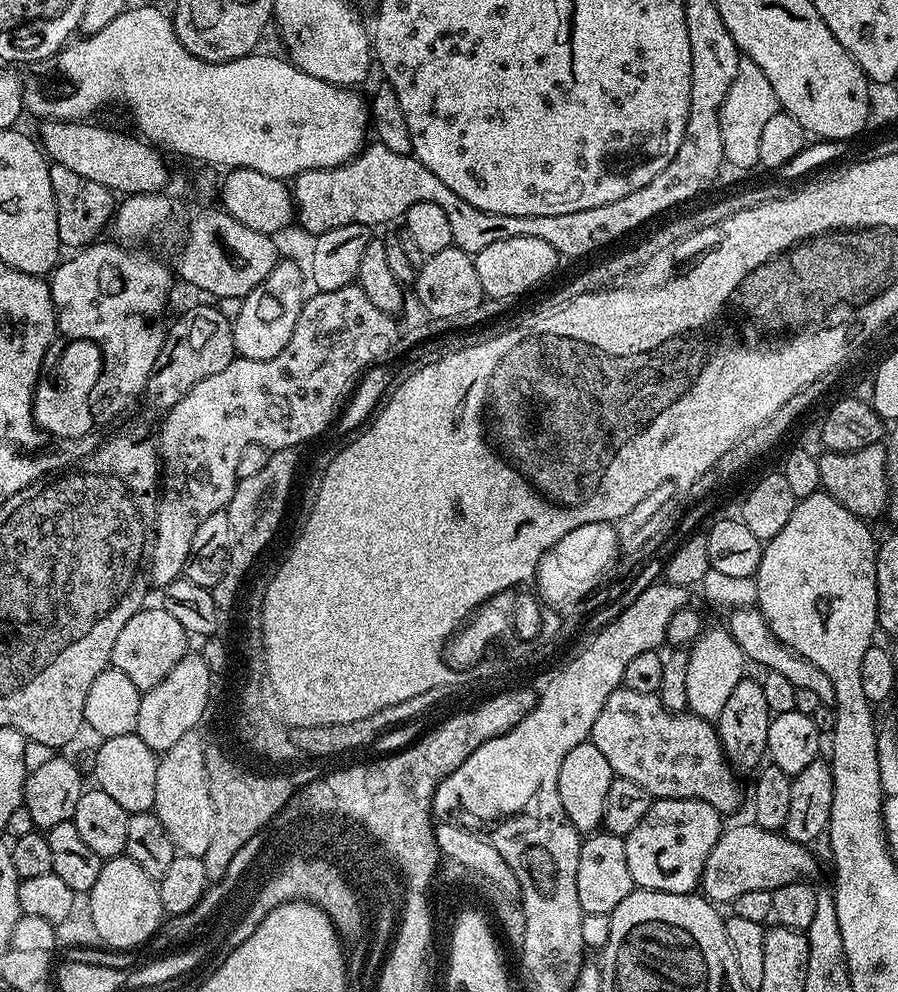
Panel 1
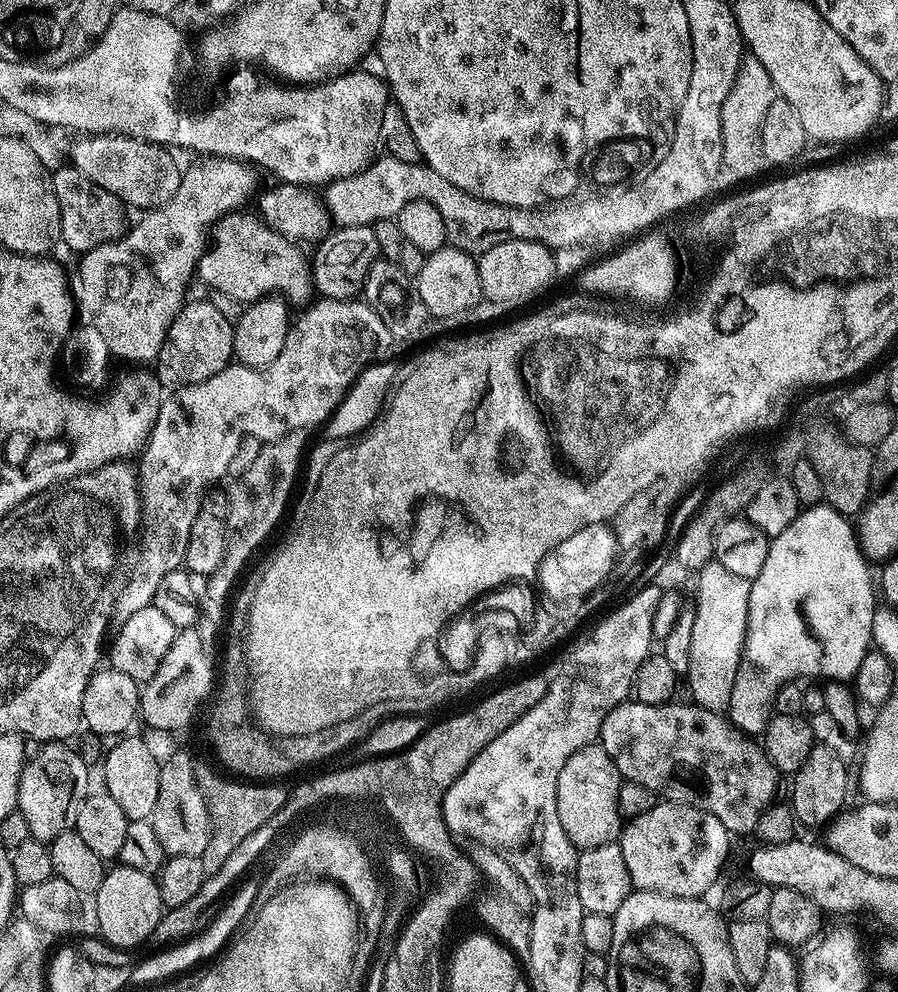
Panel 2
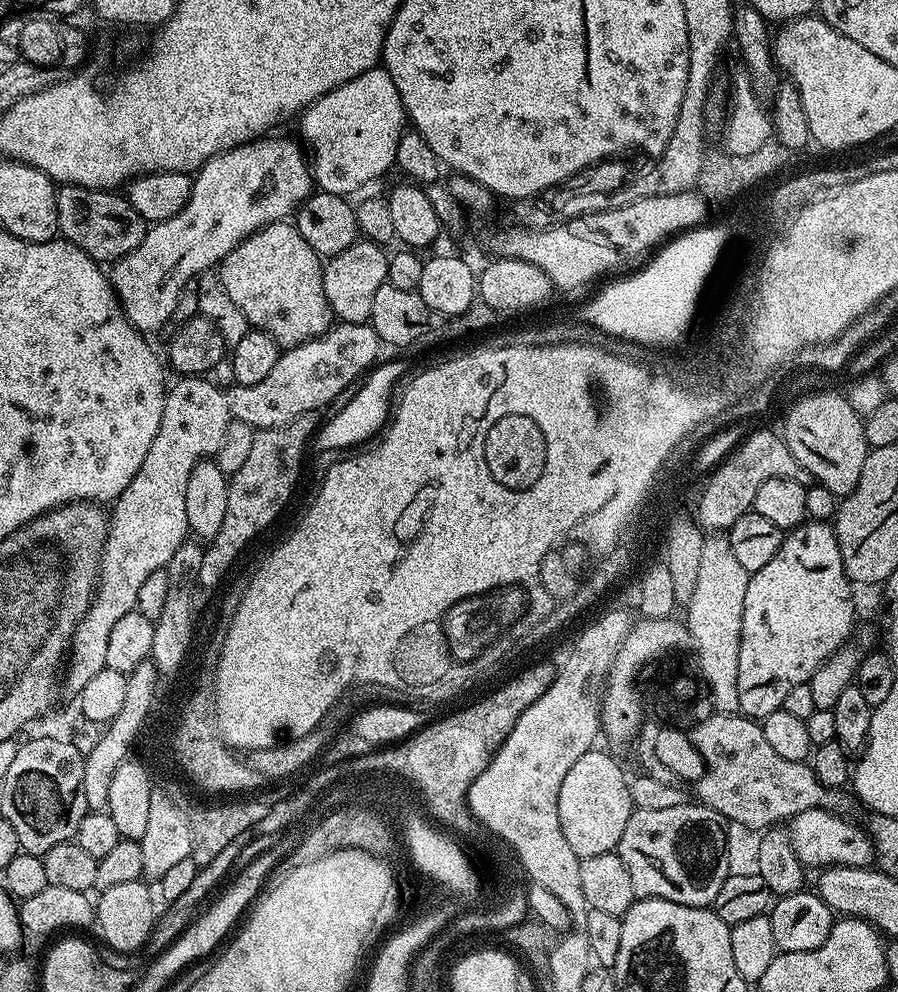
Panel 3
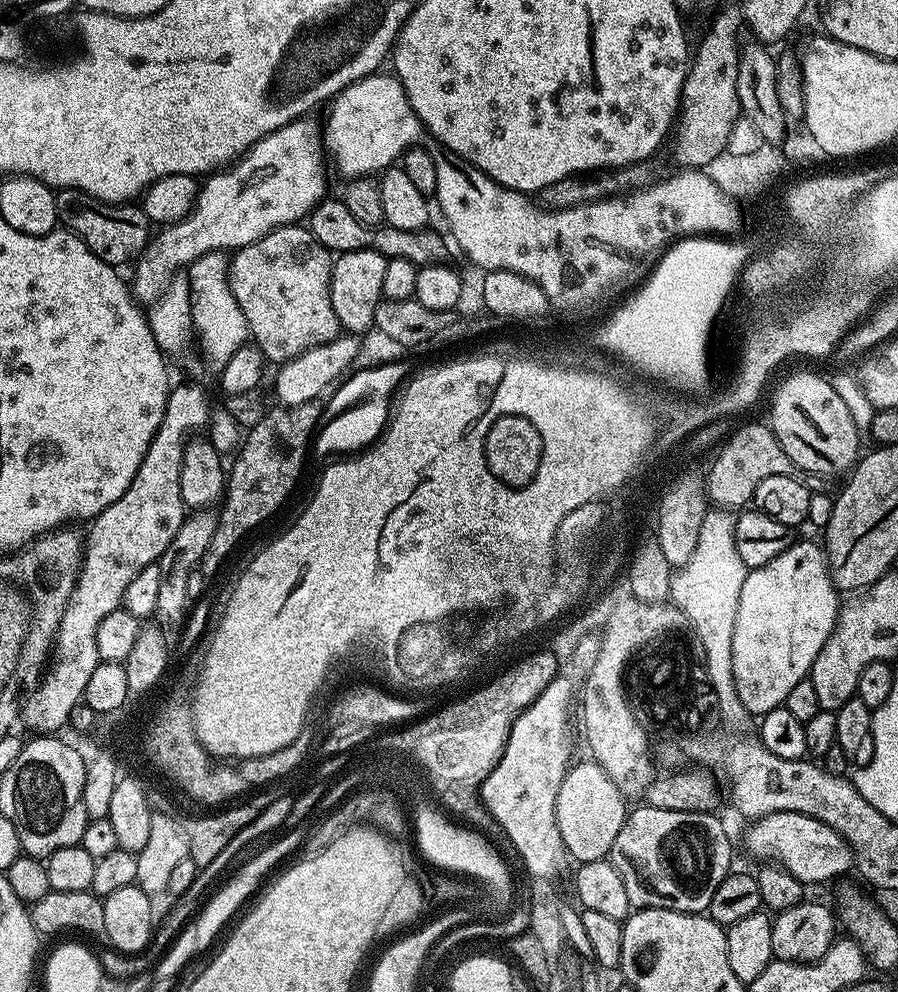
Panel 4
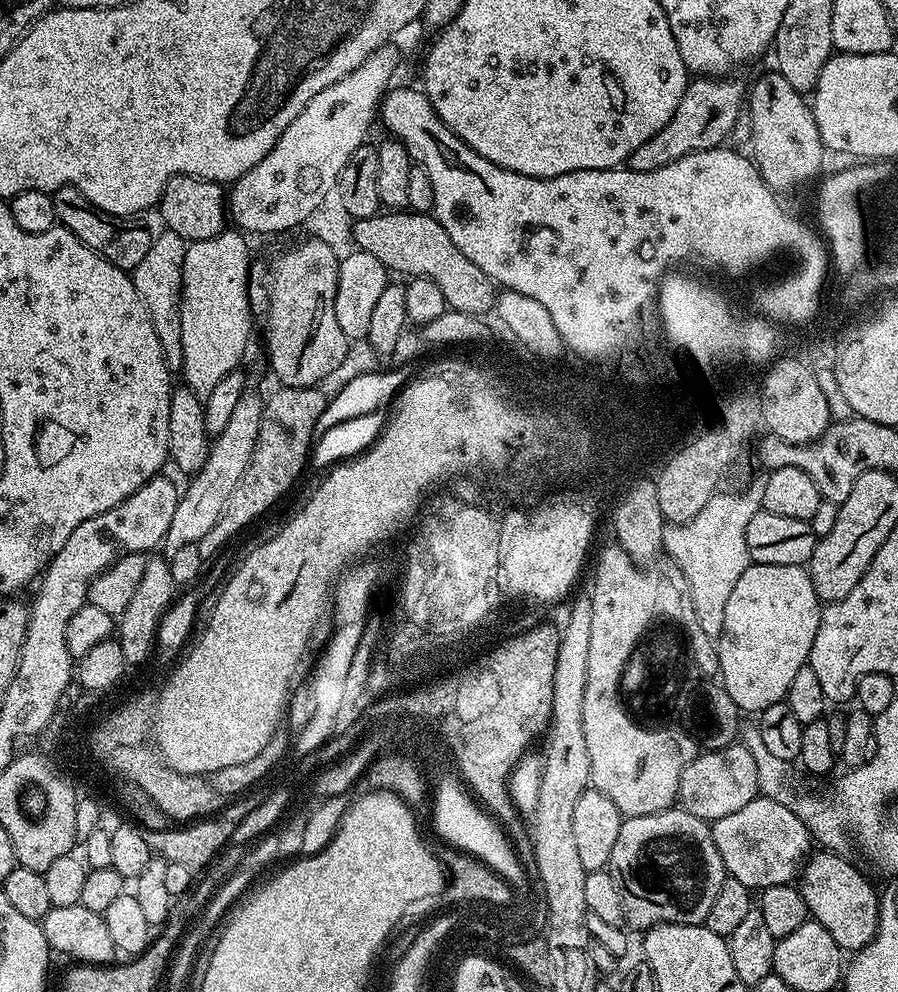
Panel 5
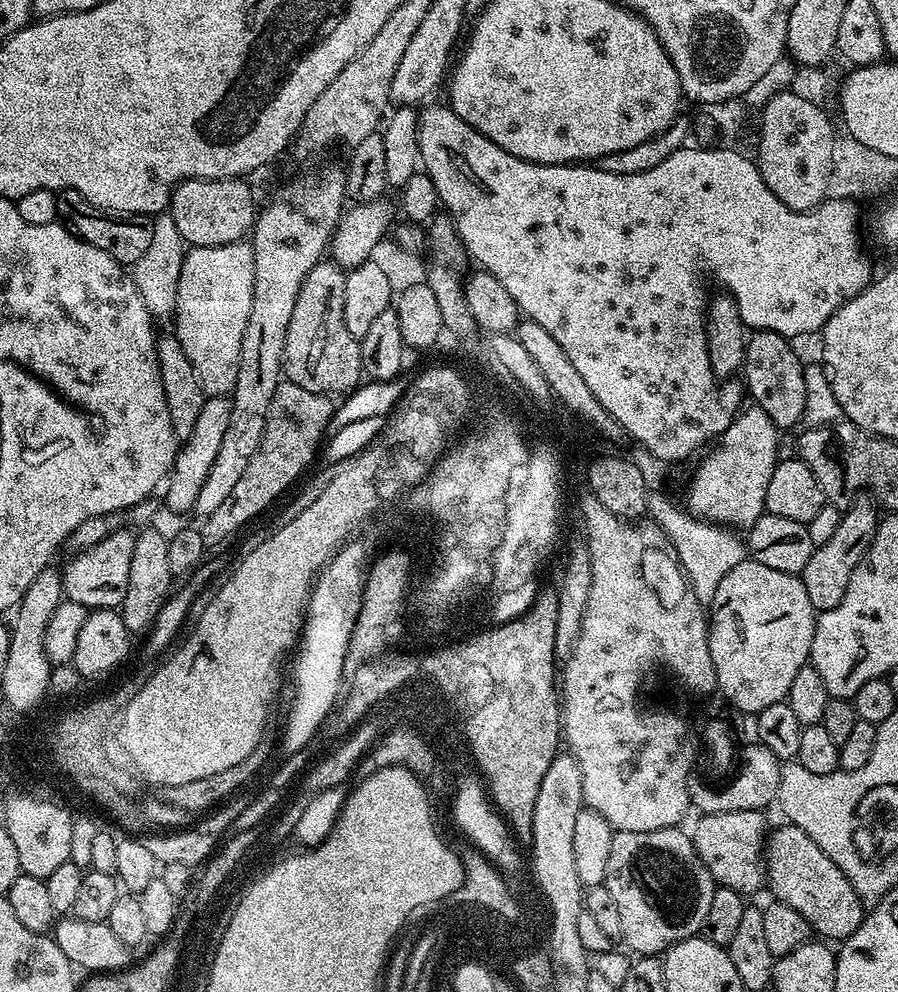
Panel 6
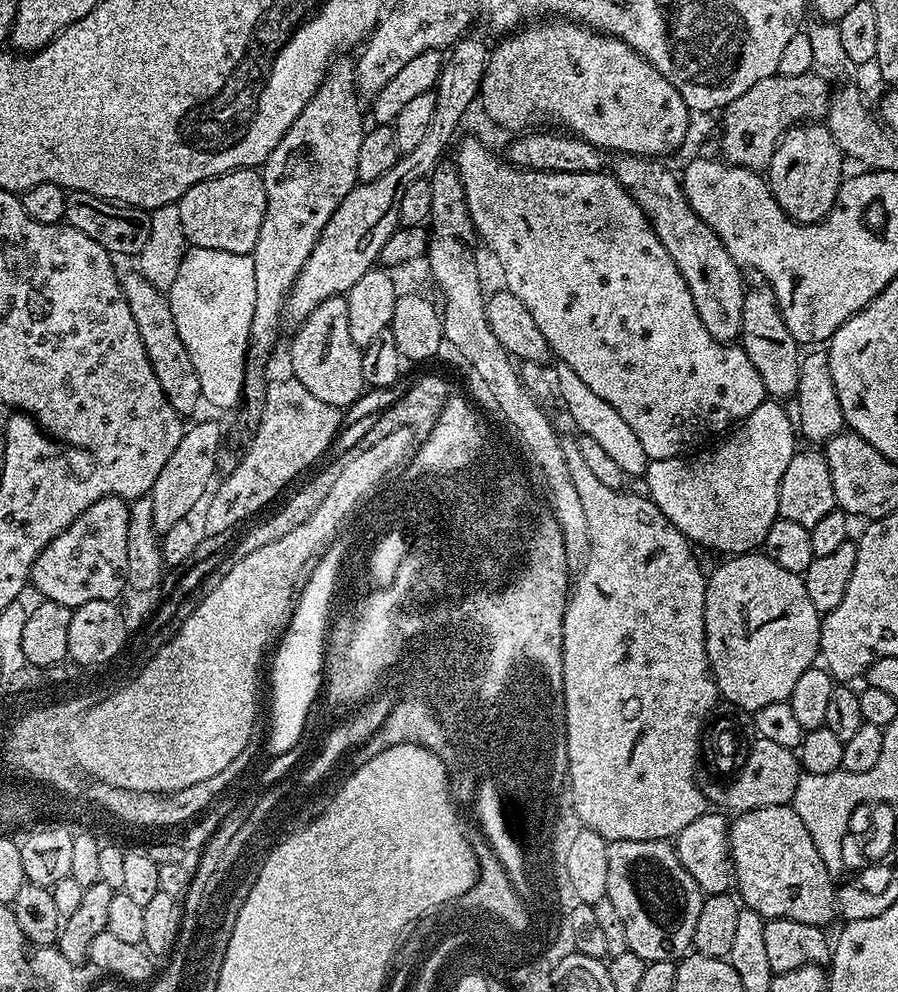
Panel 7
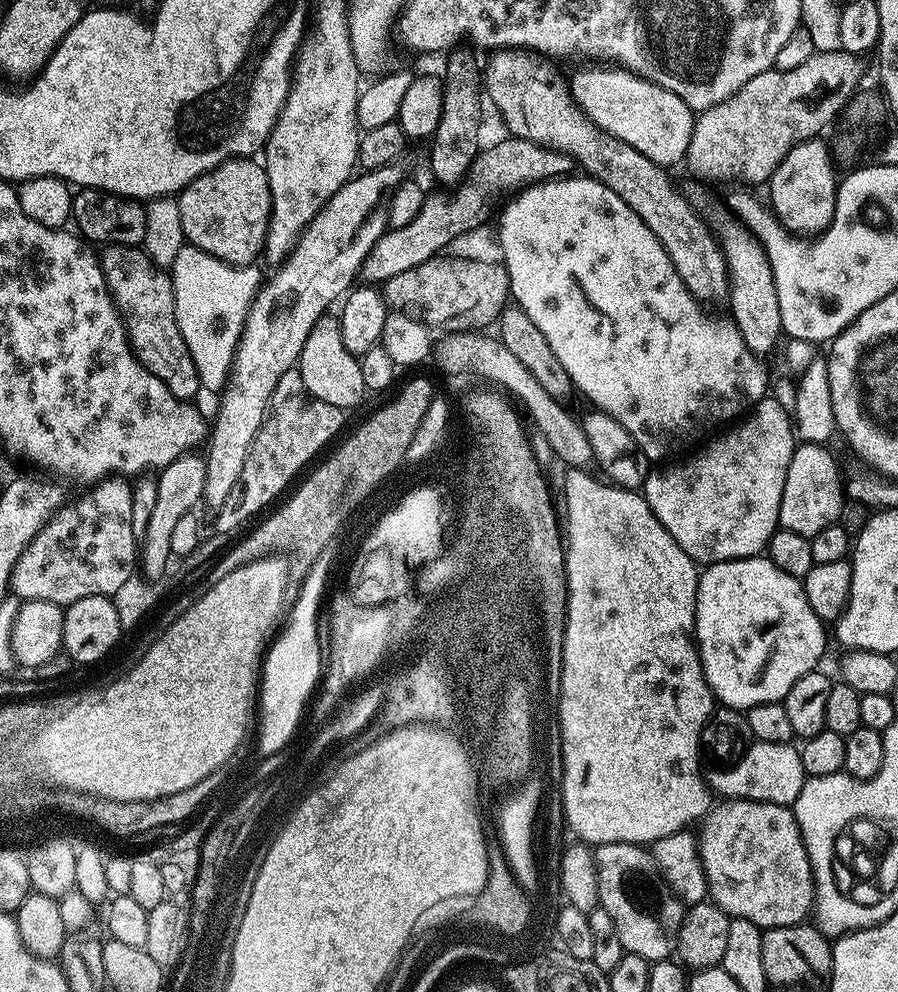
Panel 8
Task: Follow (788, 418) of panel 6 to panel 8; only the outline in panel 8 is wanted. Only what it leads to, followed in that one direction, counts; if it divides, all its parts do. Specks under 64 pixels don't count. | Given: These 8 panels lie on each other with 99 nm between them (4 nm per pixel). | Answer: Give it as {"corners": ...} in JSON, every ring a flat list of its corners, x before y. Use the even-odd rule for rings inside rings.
{"corners":[[691,182,682,192,693,208,702,210,707,225,714,230,714,235,723,249,725,266,728,268,728,291,726,303,732,307,730,320,734,327,741,332,741,338,755,354,768,352,782,337,780,326,780,303,776,293,776,283,772,273,772,263,768,261,766,250,758,242,756,234,749,230,735,215,723,212,718,205,703,192,701,185]]}

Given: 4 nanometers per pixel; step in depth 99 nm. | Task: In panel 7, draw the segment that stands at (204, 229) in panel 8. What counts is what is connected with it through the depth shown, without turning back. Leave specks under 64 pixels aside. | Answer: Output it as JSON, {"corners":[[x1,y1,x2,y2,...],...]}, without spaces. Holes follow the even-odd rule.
{"corners":[[236,168,233,172,223,172,221,176,212,176,190,186,178,203,182,214,182,230,191,247,226,250,230,254,246,256,254,250,258,242,258,230,262,230,262,218,266,218,264,177,256,168]]}

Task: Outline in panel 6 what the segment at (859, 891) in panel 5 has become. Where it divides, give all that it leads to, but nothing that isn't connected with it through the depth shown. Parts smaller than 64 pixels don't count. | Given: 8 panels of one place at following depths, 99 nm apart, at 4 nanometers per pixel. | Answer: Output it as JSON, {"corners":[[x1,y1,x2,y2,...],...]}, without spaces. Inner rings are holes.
{"corners":[[787,822,781,828,773,827,766,840,766,884,777,901,793,910,798,910,802,918,812,927,813,933,825,941,843,942,864,920,866,915,865,901,854,890,850,878,828,855,798,826]]}

